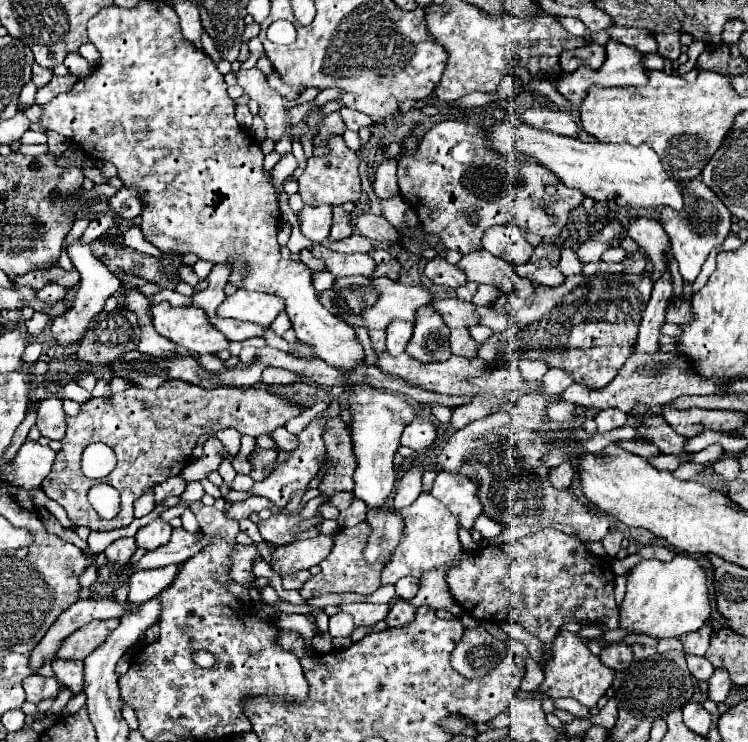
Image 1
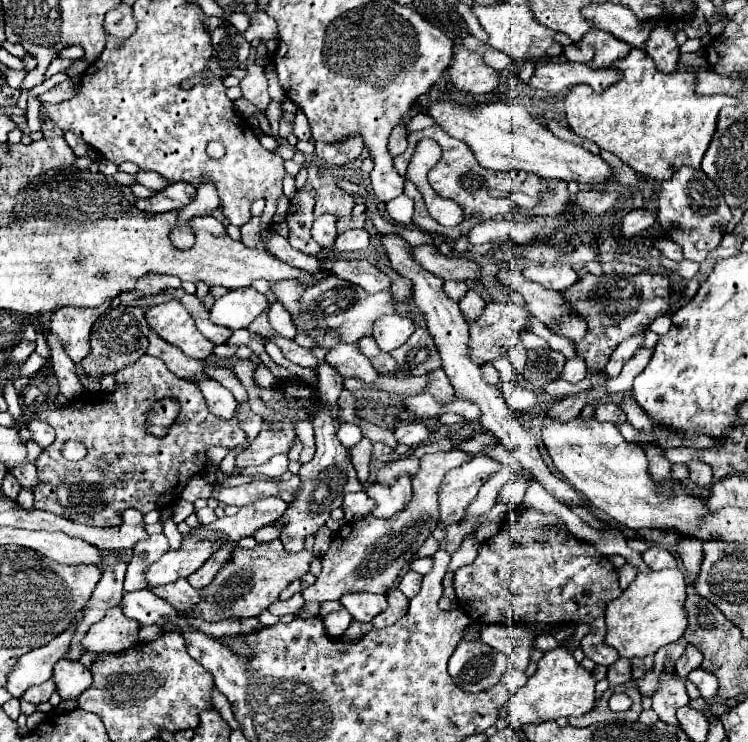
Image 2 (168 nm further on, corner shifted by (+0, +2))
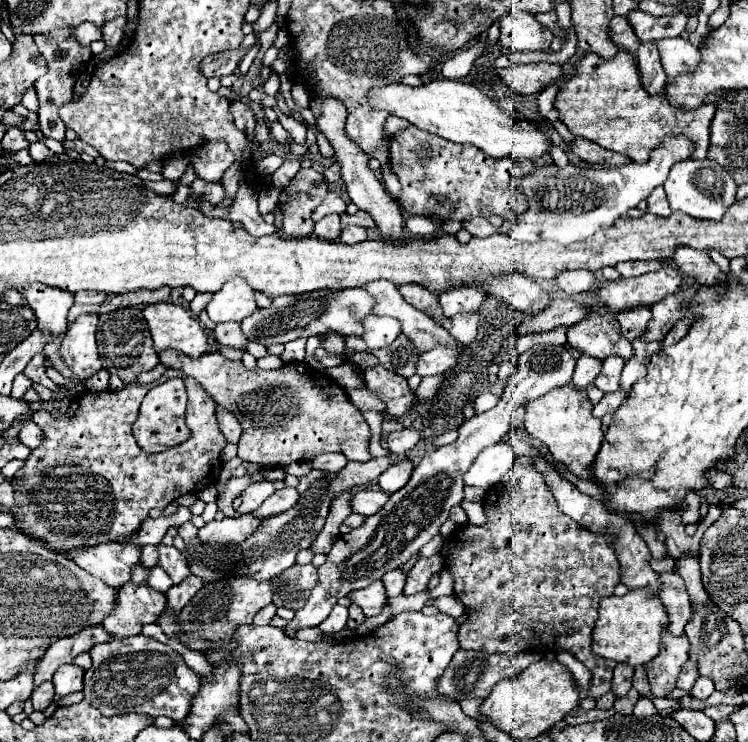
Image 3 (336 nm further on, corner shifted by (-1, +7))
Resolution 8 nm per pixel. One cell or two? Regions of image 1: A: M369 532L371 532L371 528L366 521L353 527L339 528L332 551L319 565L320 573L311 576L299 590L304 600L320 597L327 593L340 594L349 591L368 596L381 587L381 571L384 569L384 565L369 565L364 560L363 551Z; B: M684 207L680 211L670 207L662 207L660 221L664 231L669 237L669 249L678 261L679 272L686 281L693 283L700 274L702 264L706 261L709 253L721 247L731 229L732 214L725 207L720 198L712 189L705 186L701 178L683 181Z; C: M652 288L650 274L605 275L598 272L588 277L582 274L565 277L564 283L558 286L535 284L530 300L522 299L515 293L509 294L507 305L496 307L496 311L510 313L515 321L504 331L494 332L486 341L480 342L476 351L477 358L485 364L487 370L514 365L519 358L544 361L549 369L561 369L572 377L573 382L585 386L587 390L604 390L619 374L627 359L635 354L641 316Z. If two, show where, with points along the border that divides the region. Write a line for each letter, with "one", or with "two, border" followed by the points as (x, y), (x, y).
A: one
B: one
C: one

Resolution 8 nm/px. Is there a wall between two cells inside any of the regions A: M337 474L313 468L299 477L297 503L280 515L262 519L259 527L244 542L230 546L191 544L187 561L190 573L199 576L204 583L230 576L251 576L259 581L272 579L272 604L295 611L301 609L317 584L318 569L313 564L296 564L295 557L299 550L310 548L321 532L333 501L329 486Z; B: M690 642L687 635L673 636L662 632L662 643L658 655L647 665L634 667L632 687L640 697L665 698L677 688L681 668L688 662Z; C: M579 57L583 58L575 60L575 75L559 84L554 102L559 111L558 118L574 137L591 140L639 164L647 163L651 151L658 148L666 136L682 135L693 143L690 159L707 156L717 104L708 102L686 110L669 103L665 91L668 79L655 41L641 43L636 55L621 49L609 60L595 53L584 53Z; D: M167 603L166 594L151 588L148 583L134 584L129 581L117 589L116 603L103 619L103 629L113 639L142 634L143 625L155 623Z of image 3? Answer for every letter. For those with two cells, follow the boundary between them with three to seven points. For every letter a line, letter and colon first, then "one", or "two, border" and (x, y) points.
A: two, border (295, 563), (283, 570), (271, 578)
B: two, border (646, 665), (645, 675), (650, 692)
C: two, border (636, 55), (637, 68), (643, 86), (653, 94), (664, 90)
D: one

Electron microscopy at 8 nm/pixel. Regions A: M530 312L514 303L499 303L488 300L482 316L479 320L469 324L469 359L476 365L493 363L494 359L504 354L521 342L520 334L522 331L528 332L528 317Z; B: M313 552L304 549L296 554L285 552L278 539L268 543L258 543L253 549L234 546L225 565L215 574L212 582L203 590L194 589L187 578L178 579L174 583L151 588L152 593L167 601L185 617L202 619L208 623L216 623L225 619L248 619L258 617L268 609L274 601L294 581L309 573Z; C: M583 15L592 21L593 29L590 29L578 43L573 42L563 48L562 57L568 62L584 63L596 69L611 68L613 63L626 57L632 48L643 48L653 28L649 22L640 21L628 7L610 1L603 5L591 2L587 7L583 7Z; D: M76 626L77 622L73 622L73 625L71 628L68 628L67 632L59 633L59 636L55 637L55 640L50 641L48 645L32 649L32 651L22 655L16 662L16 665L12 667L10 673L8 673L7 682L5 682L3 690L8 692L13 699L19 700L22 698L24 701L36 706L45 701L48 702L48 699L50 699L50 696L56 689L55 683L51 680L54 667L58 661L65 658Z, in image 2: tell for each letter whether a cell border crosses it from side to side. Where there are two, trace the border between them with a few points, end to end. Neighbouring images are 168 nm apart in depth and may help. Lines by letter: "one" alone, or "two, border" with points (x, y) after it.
A: one
B: two, border (201, 590), (200, 595), (202, 597), (196, 604), (183, 612)
C: two, border (593, 28), (612, 32), (632, 47)
D: two, border (50, 680), (48, 679), (32, 686), (22, 697)

